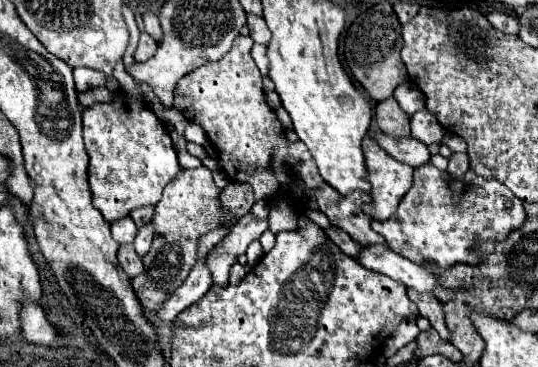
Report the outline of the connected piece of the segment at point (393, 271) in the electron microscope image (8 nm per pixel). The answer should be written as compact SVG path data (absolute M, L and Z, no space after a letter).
M381 244L365 246L361 252L361 258L359 258L359 264L363 264L365 268L369 268L373 272L381 272L417 292L435 294L439 286L443 290L449 290L451 294L455 294L457 290L463 290L463 288L445 288L445 284L441 284L441 278L433 270L417 266L411 260L397 256L393 250L389 250L387 246L381 246Z

